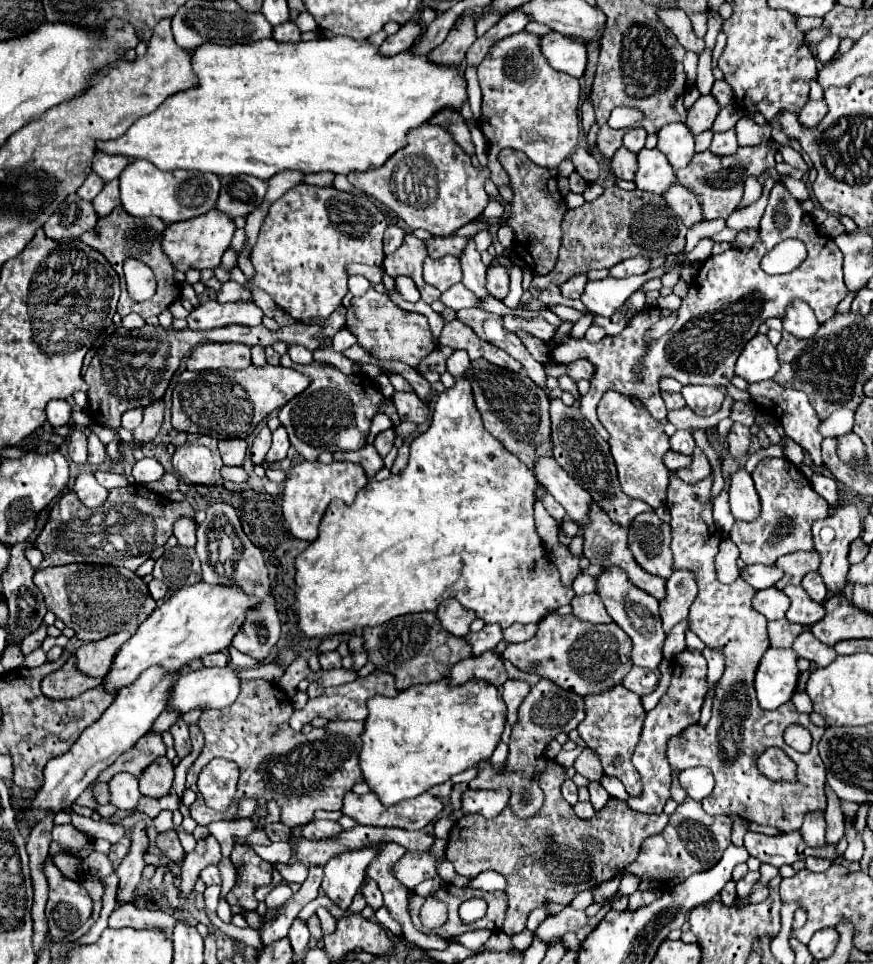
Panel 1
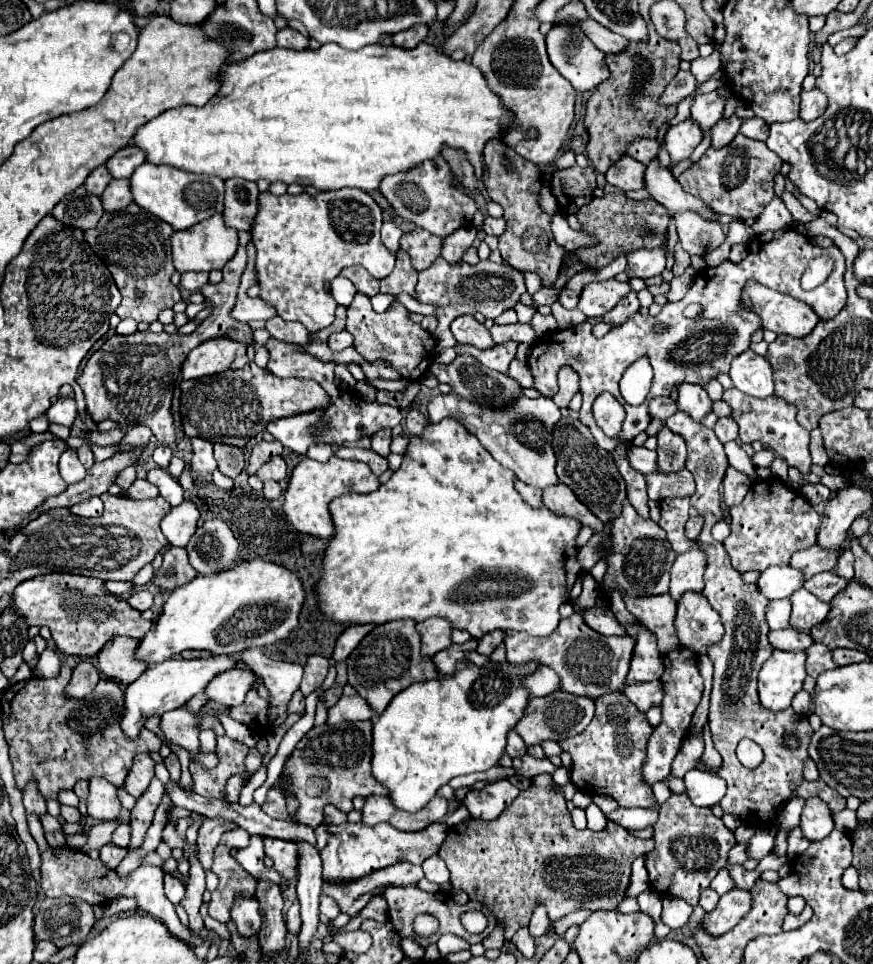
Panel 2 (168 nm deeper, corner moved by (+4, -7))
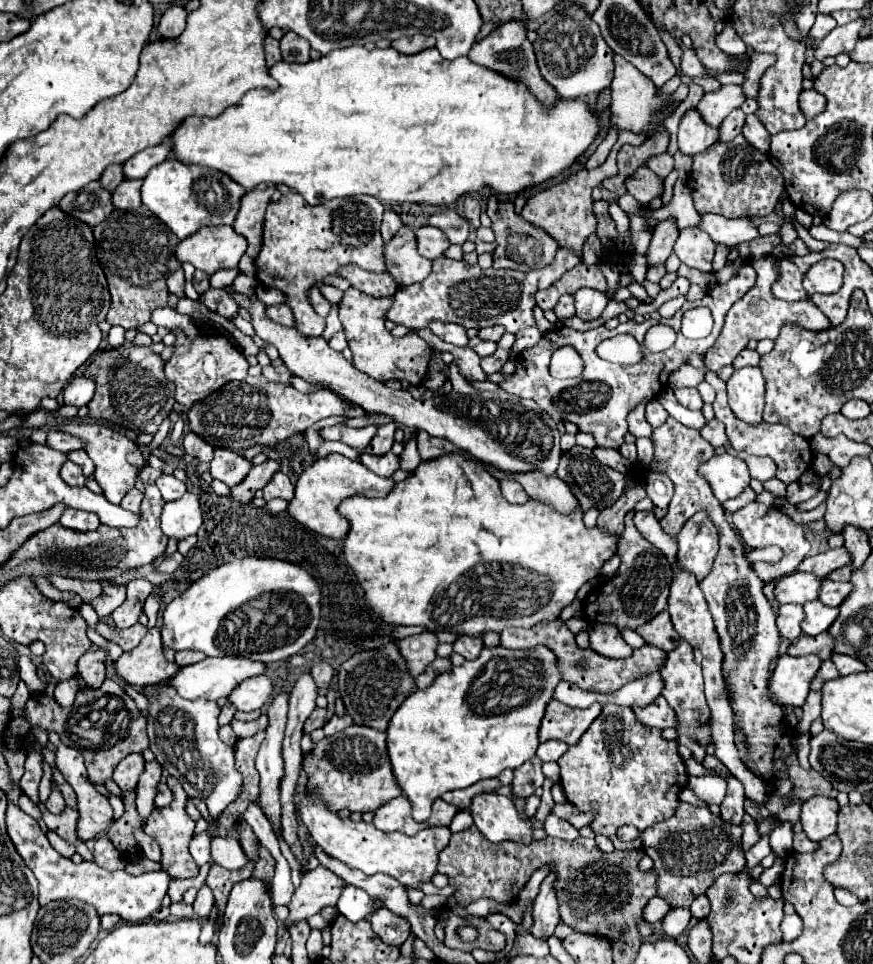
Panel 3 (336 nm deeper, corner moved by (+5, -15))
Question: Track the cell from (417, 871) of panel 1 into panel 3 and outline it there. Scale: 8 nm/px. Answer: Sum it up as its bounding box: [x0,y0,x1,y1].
[288,866,348,922]

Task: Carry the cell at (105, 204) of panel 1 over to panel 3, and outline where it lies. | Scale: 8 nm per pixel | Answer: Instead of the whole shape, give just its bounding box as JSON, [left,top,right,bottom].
[112,180,142,210]

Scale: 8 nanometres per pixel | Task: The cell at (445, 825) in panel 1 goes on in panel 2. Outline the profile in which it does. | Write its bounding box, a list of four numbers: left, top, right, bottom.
[517,692,595,746]

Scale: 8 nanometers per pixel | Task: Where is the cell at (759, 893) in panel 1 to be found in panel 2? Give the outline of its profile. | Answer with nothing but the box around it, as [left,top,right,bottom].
[703,890,751,936]

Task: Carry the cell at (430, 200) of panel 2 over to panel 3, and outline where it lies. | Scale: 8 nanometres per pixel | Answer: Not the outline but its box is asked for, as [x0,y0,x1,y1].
[428,210,470,246]

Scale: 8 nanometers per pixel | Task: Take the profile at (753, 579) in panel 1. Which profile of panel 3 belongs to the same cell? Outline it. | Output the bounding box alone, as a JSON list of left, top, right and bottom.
[774,572,820,604]

